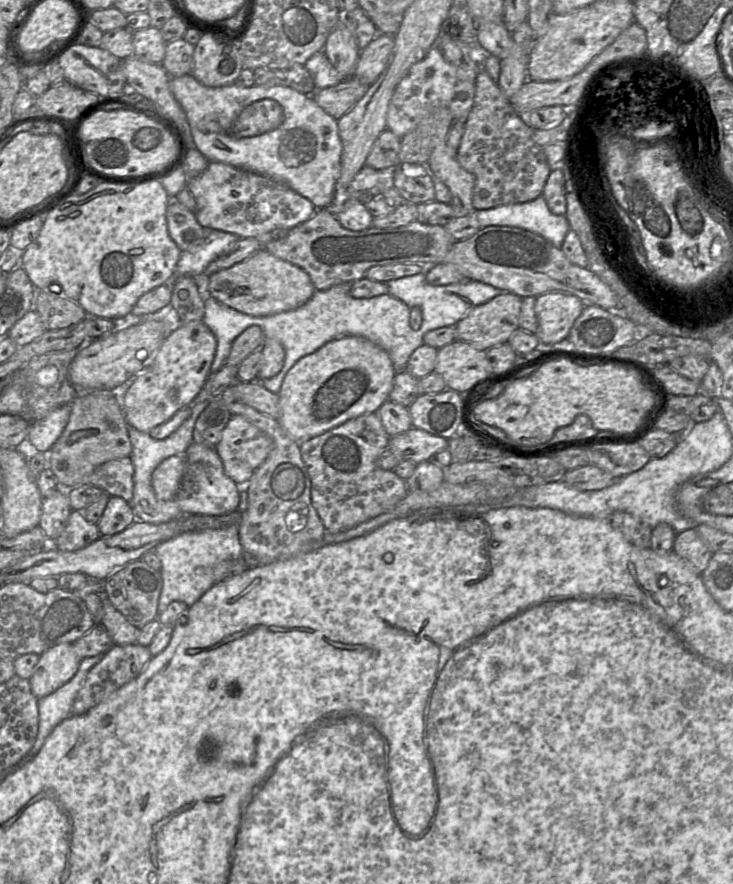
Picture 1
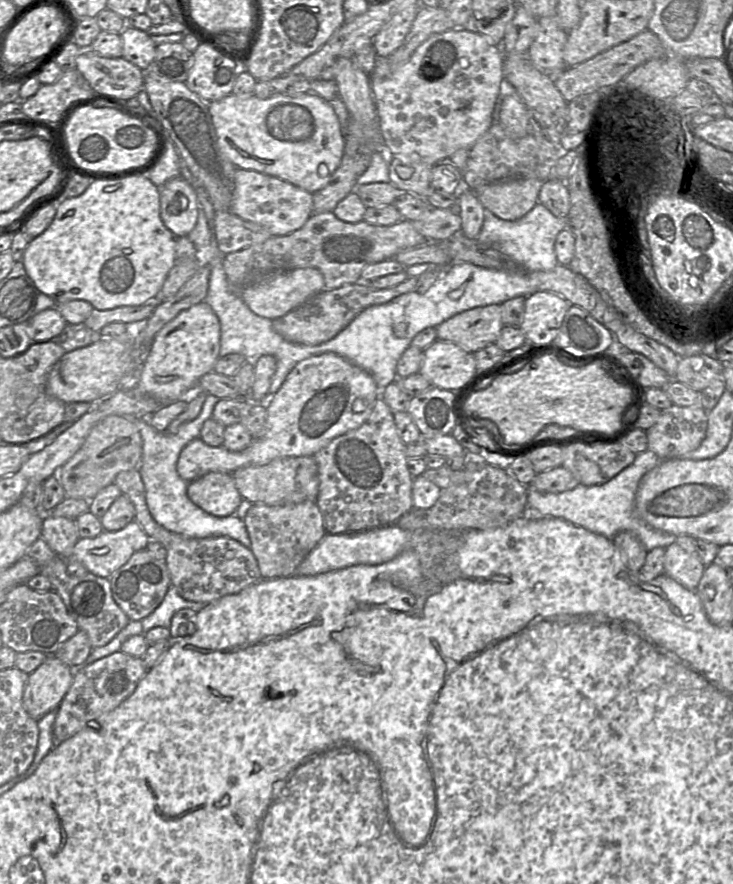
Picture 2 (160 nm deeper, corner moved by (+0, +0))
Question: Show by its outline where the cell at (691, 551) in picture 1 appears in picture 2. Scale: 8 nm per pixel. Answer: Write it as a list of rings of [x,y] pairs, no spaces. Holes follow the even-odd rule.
[[[676,542],[665,548],[663,574],[689,590],[695,591],[706,566]]]

